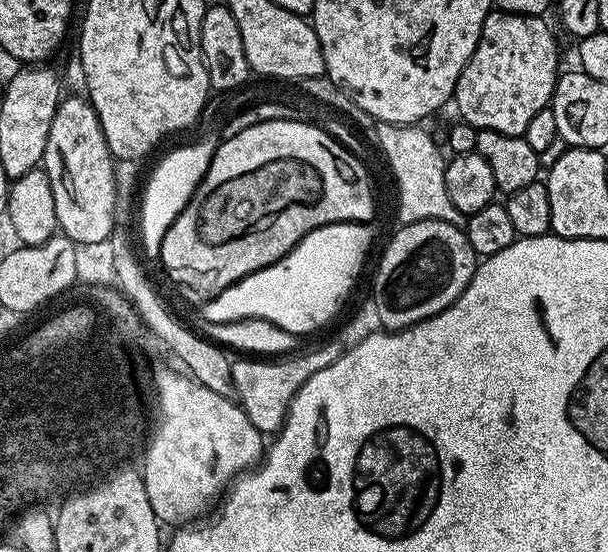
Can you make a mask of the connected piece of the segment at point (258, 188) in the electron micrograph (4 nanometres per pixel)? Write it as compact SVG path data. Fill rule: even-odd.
M299 120L263 121L263 125L252 126L249 131L242 133L237 139L222 138L218 142L217 151L213 154L205 176L194 190L189 203L166 231L163 246L164 270L168 272L180 266L186 266L187 269L199 269L199 273L207 273L215 285L227 287L231 281L241 279L241 267L254 267L257 271L257 259L270 259L271 262L278 263L304 235L315 229L332 223L363 223L372 220L373 191L369 188L369 175L355 155L352 150L341 146L320 126Z

